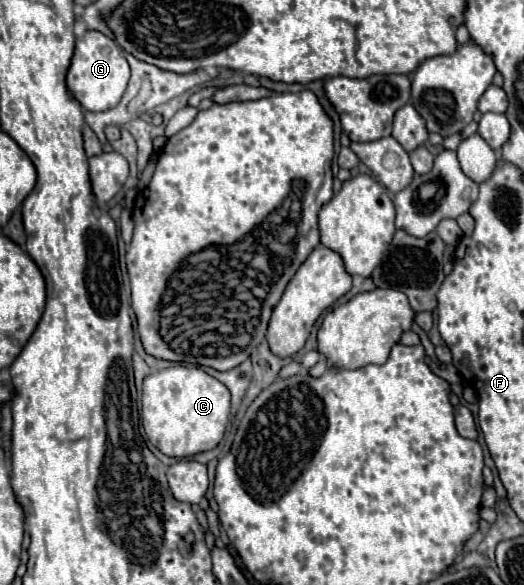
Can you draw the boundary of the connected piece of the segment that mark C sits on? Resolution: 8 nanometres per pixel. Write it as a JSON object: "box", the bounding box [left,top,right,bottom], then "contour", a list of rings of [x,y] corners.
{"box":[141,366,229,458],"contour":[[[173,366],[143,380],[141,422],[151,444],[165,456],[191,458],[213,450],[229,422],[229,390],[197,366]]]}

